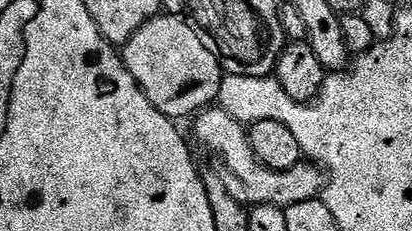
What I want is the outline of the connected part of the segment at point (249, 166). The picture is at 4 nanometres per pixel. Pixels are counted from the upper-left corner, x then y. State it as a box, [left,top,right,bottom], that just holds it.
[193,108,326,208]

